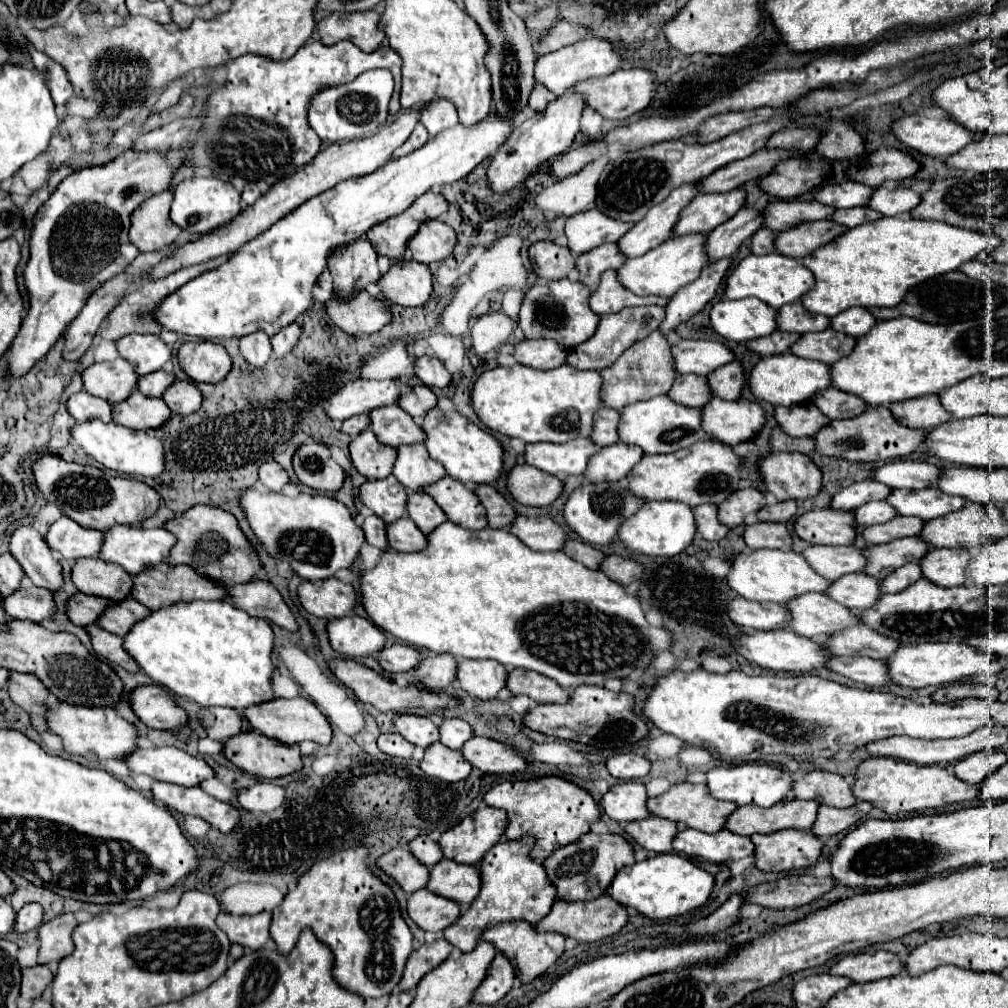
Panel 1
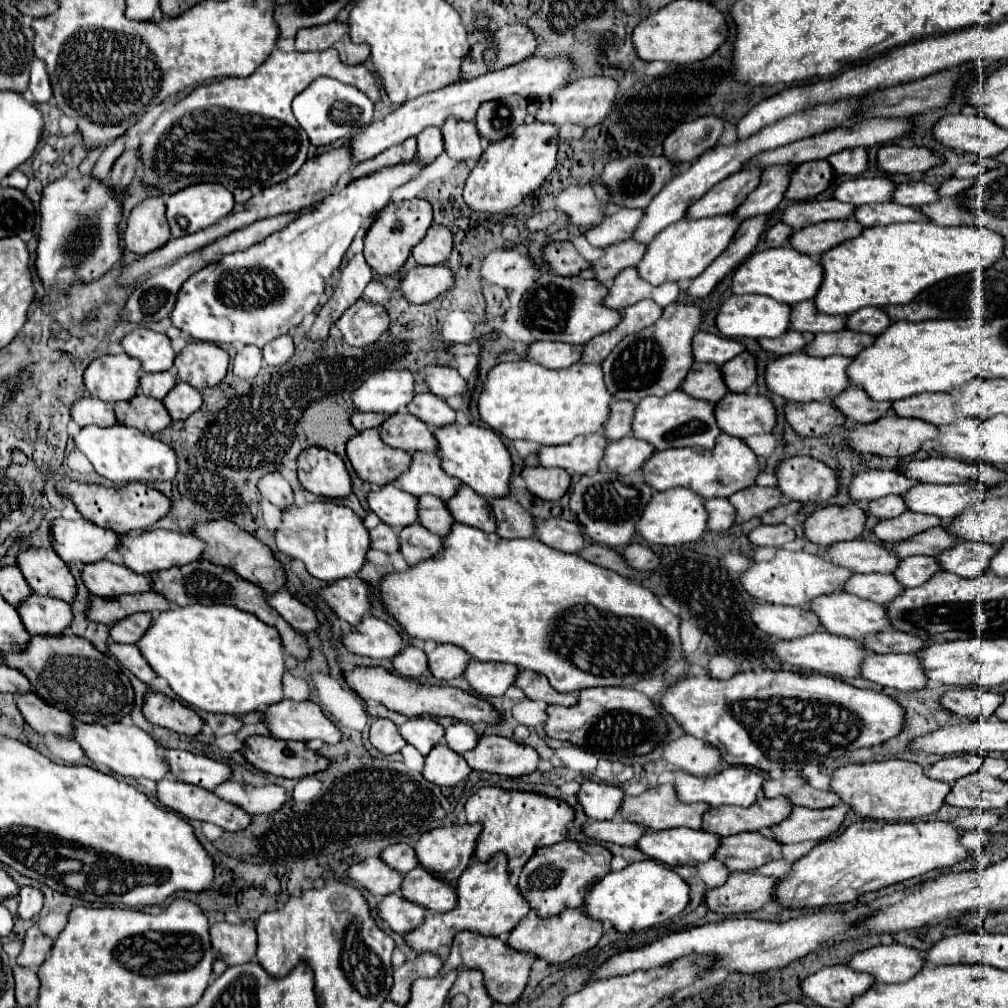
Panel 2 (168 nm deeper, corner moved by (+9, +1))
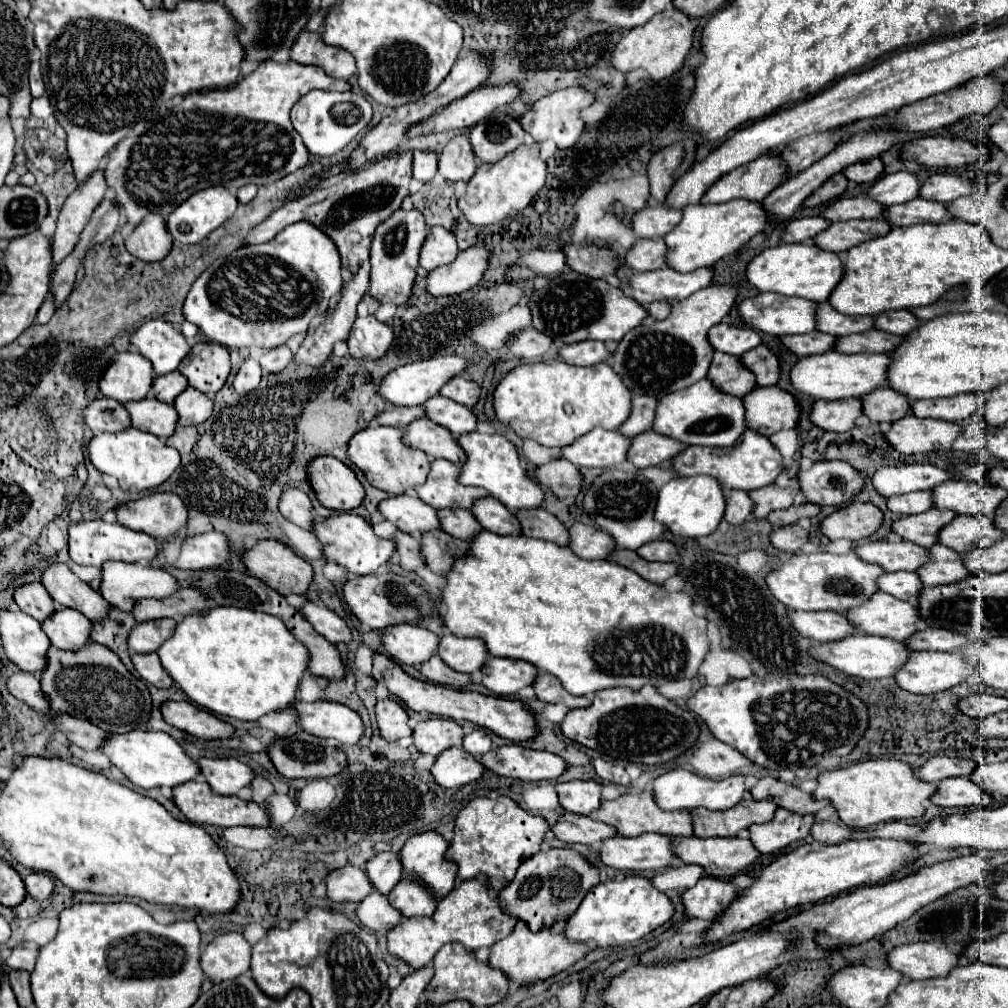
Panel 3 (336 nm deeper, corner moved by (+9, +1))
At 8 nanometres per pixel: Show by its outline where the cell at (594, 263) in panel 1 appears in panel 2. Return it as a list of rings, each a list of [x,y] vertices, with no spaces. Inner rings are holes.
[[[632,239],[614,243],[610,247],[606,247],[606,253],[590,263],[590,269],[594,273],[594,279],[604,283],[608,279],[614,279],[622,269],[626,267],[636,267],[636,263],[642,259],[642,253],[646,245],[640,245]]]

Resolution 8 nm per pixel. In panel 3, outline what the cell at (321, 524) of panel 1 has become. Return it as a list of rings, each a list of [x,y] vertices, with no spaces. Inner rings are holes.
[[[340,513],[326,519],[324,523],[314,523],[314,535],[322,541],[326,559],[334,559],[354,575],[376,573],[396,553],[396,541],[376,537],[372,531],[372,525],[354,513]]]

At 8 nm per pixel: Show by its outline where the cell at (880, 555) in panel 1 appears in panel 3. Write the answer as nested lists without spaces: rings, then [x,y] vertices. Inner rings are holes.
[[[956,517],[940,531],[940,543],[966,553],[970,549],[988,549],[996,541],[1004,539],[1006,533],[994,525],[992,517]]]

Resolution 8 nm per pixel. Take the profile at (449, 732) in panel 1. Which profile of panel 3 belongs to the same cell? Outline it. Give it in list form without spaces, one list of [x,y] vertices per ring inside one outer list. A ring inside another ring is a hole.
[[[478,729],[478,731],[472,731],[472,733],[468,733],[464,737],[464,745],[462,747],[468,753],[472,753],[474,757],[480,757],[480,755],[492,751],[492,739],[484,729]]]

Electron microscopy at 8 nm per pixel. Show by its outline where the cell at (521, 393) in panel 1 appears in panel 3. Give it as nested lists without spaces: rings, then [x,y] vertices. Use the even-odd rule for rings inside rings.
[[[564,361],[524,363],[512,369],[494,391],[496,417],[508,423],[522,439],[532,439],[546,447],[566,447],[574,443],[578,437],[592,431],[596,425],[602,425],[604,429],[618,429],[630,417],[630,405],[630,389],[608,363],[598,363],[594,367],[574,367]]]

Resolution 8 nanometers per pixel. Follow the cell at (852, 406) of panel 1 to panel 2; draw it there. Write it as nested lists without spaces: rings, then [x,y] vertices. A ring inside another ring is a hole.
[[[850,385],[840,395],[834,397],[832,405],[836,409],[840,409],[846,419],[854,419],[858,423],[870,423],[870,421],[876,421],[878,417],[882,417],[890,409],[892,403],[888,403],[888,401],[876,403],[862,389],[856,389],[854,385]]]

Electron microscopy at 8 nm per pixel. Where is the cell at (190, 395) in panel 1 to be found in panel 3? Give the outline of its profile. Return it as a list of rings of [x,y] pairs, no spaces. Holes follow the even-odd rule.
[[[188,387],[184,393],[180,393],[174,401],[174,407],[180,415],[180,425],[200,425],[212,415],[212,401],[196,391],[194,387]]]

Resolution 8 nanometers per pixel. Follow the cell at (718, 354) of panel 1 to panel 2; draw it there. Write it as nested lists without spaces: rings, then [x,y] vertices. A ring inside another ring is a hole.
[[[698,331],[692,339],[692,355],[696,363],[724,365],[726,361],[730,361],[742,351],[744,351],[742,343],[734,339],[724,339],[712,333],[704,333],[704,331]]]

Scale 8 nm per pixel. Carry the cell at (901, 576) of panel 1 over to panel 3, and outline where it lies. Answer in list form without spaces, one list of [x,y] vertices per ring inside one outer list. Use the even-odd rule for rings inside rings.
[[[936,543],[930,547],[930,561],[918,569],[918,575],[922,577],[922,583],[926,587],[936,585],[950,585],[966,579],[970,571],[964,565],[964,555],[956,553],[954,549]]]

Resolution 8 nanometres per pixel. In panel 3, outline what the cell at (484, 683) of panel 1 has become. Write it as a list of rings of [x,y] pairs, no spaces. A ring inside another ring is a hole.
[[[490,657],[482,667],[482,685],[496,695],[514,695],[534,683],[538,669],[520,659]]]

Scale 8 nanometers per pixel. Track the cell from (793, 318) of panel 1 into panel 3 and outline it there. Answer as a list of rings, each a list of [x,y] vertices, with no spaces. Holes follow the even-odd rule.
[[[830,303],[818,305],[818,325],[816,329],[822,333],[830,333],[836,337],[852,335],[852,333],[864,333],[874,327],[874,317],[850,317],[838,313]]]

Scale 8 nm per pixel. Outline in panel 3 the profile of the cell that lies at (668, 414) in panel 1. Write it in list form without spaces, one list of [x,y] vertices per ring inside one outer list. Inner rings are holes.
[[[704,377],[702,381],[668,393],[658,403],[658,417],[654,419],[654,431],[674,437],[686,445],[708,445],[708,447],[726,447],[734,445],[738,437],[748,429],[746,427],[746,409],[742,397],[720,391],[714,383]]]

